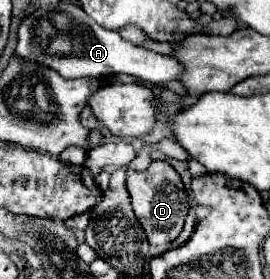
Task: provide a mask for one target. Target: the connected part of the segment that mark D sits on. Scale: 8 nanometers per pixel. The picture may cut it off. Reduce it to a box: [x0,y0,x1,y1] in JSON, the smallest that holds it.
[126,160,190,244]

